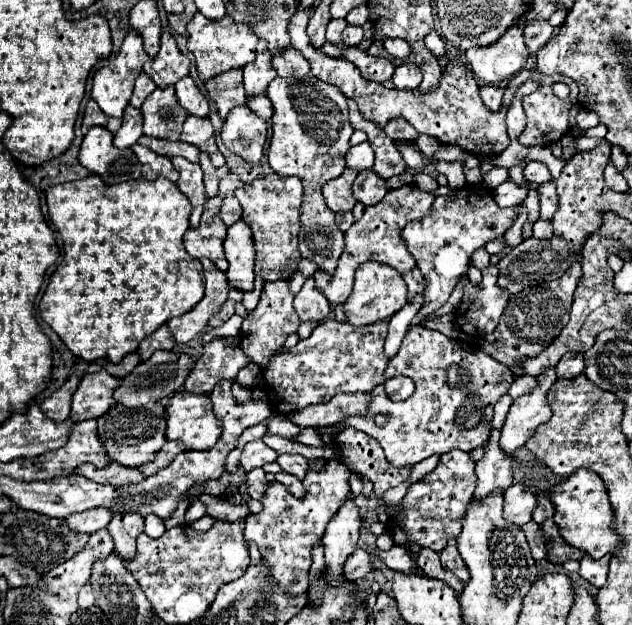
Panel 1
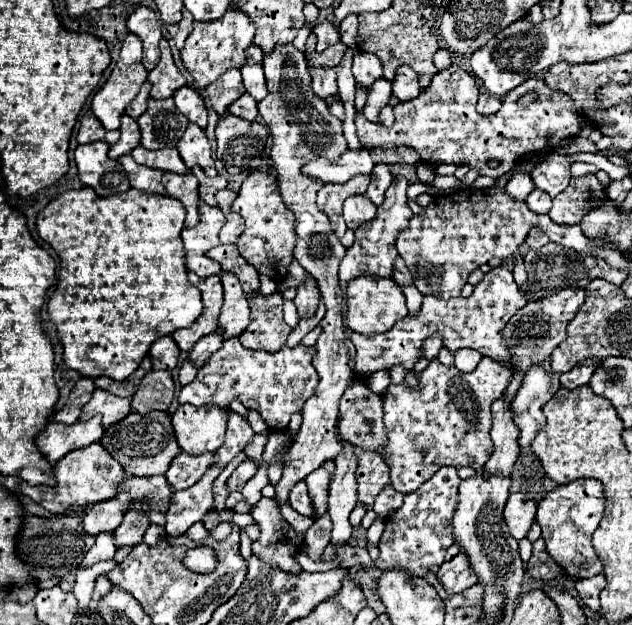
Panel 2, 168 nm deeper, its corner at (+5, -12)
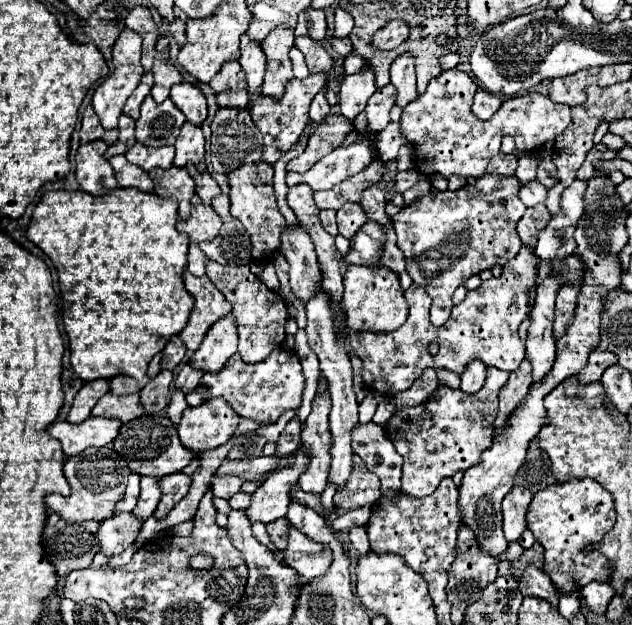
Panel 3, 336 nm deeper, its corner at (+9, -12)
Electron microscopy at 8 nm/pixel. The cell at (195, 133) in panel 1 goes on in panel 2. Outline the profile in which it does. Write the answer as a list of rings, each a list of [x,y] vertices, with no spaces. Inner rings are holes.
[[[197,124],[187,126],[183,138],[177,144],[177,150],[179,150],[183,162],[187,164],[187,168],[193,168],[193,166],[201,166],[203,170],[213,168],[209,140],[207,140],[203,128],[199,128]]]

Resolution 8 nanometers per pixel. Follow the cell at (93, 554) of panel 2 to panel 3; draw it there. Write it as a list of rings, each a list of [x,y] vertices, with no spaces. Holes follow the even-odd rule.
[[[119,514],[103,520],[97,532],[100,552],[105,556],[121,554],[127,546],[133,544],[139,530],[141,522],[129,514]]]

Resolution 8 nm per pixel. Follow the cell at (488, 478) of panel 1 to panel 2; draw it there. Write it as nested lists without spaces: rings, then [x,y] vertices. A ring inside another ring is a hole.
[[[505,396],[493,402],[491,438],[495,444],[495,452],[491,454],[483,470],[511,474],[513,464],[521,452],[521,446],[519,446],[519,428],[515,426],[511,404],[505,400]]]

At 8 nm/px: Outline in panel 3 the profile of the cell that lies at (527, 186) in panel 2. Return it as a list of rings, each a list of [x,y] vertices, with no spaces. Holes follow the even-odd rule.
[[[521,158],[515,176],[519,178],[519,184],[529,184],[531,180],[535,180],[535,172],[537,172],[537,160],[535,158]]]

